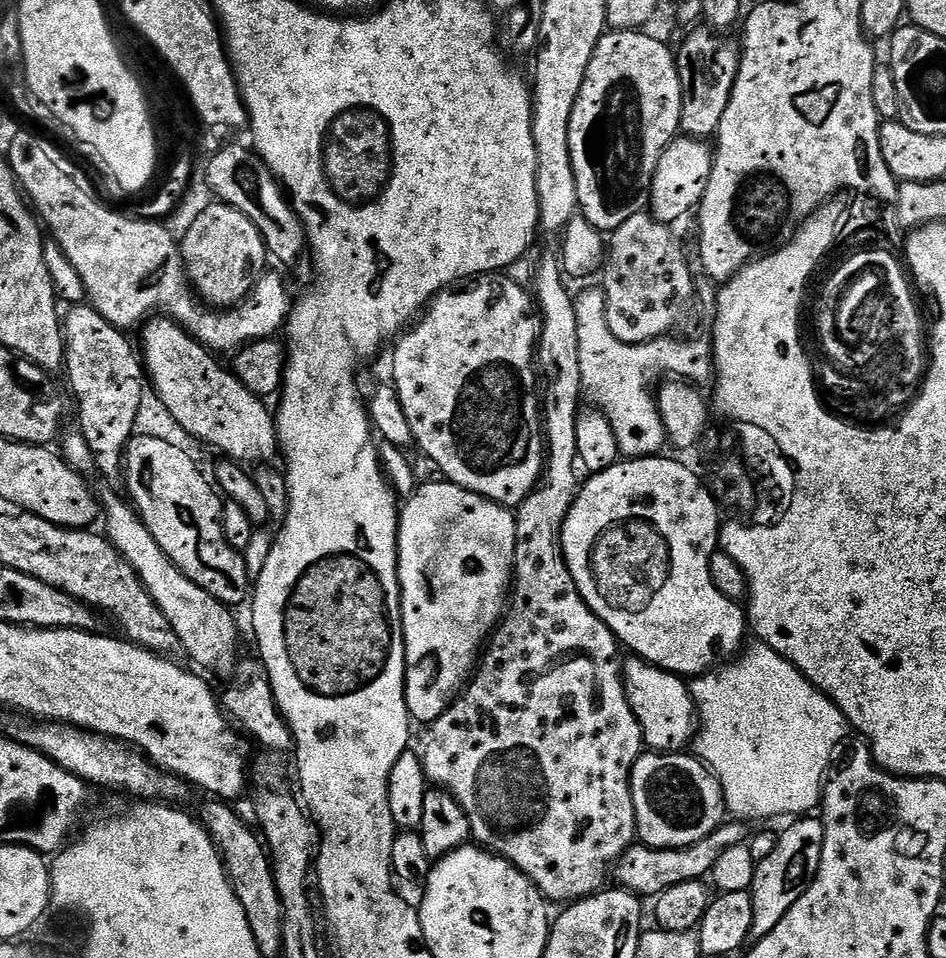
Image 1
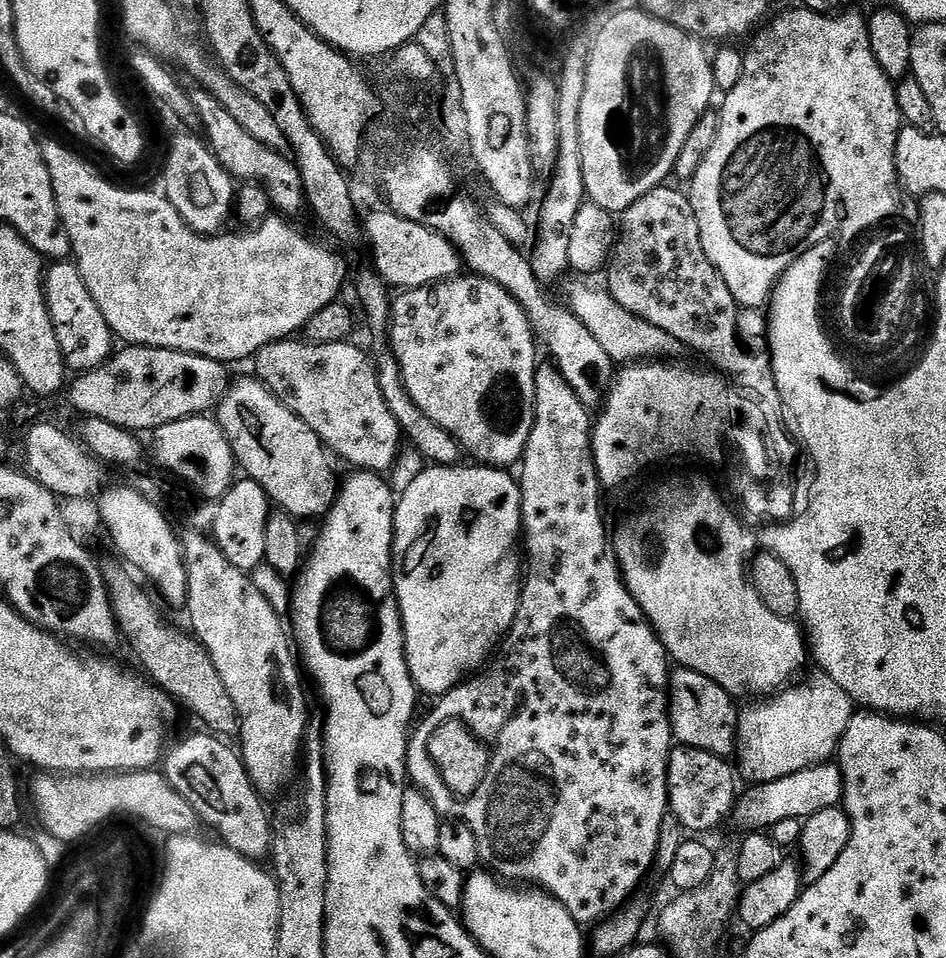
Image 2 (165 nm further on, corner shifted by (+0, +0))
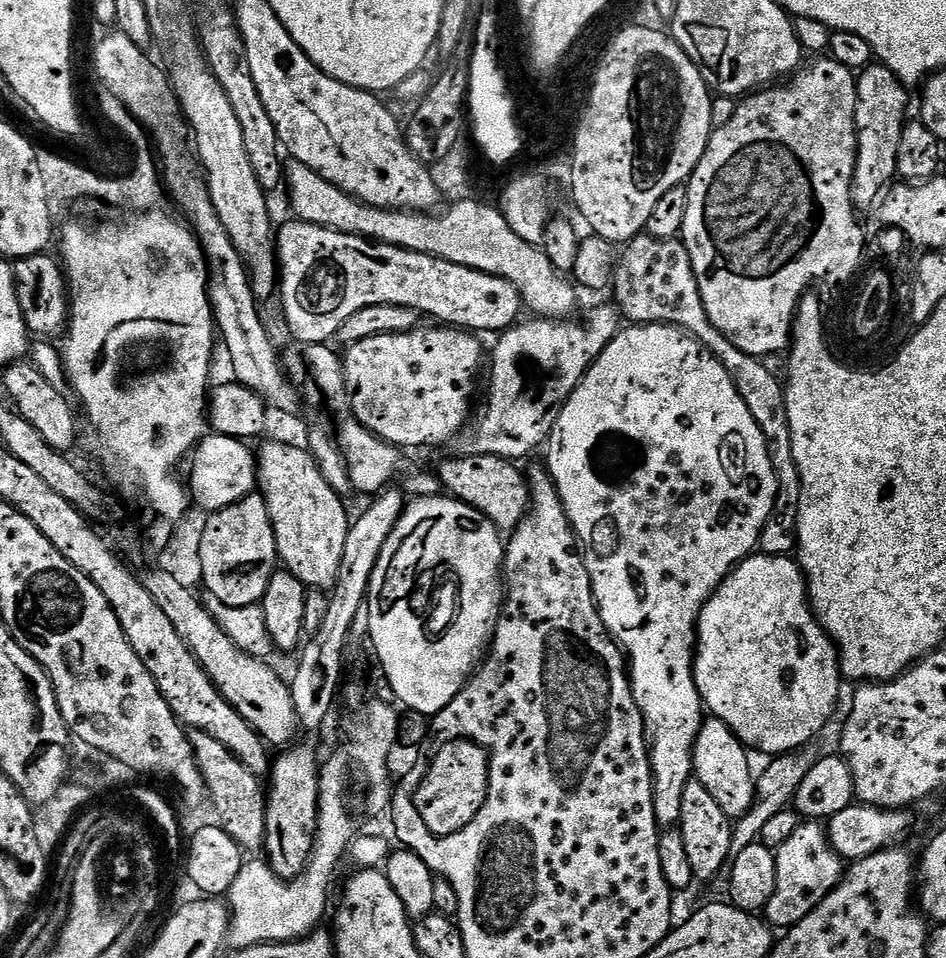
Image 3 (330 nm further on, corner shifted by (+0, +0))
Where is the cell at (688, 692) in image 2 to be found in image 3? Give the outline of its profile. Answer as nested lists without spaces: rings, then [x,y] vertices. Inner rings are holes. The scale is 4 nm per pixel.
[[[715,718],[705,719],[692,751],[692,771],[695,779],[706,786],[706,790],[710,790],[714,802],[718,802],[718,806],[722,806],[722,810],[730,818],[746,815],[756,797],[756,776],[752,772],[748,755],[749,749],[727,724]]]

